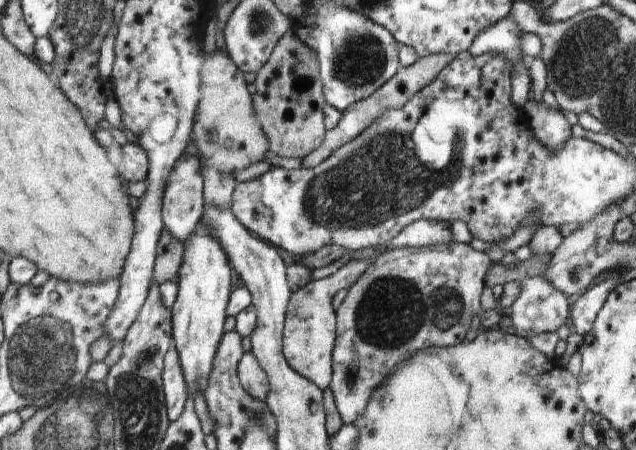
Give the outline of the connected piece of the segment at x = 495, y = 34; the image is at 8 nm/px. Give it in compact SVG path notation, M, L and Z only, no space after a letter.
M508 16L490 29L478 34L468 52L475 57L486 53L502 55L513 64L514 68L521 63L522 59L527 58L526 55L521 54L519 48L518 34L521 32L517 23Z

